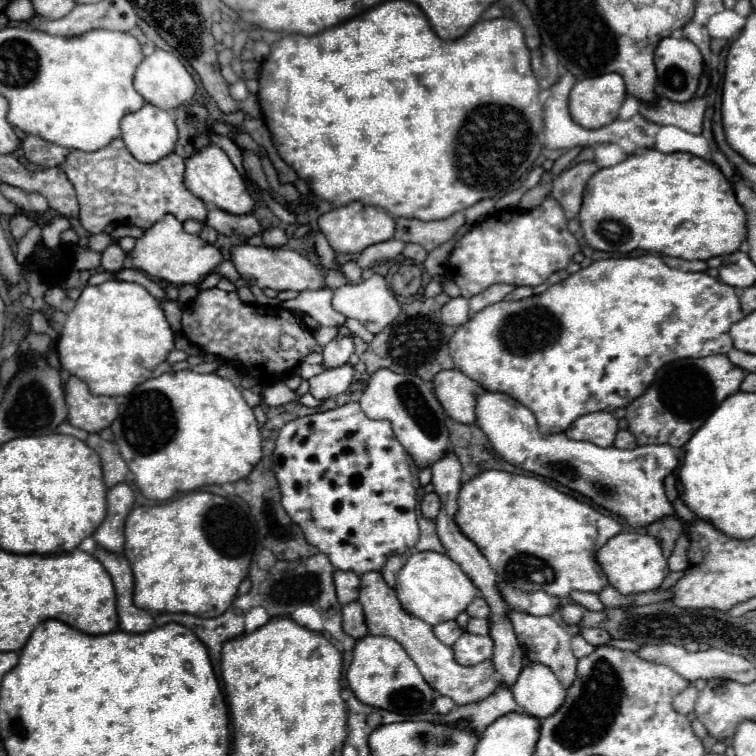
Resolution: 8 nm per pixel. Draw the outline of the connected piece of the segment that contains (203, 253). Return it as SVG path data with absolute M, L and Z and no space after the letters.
M172 214L164 216L150 230L146 230L146 234L140 240L136 240L130 258L134 262L134 268L146 272L152 280L160 280L176 286L196 284L202 276L210 274L224 260L222 252L214 244L208 244L200 236L184 232L182 222L176 220Z

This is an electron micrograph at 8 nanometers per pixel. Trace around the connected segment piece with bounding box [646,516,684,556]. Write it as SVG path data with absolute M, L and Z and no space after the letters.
M664 516L664 518L648 524L646 530L648 530L648 534L652 534L654 538L658 538L662 542L664 554L670 556L672 548L674 548L674 542L682 534L684 528L682 528L682 522L676 516Z

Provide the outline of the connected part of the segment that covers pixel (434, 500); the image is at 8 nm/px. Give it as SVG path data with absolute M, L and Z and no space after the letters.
M436 492L426 494L426 496L422 498L422 502L420 502L420 510L422 510L422 514L424 514L426 518L434 520L434 518L438 516L438 510L440 510L440 498L438 498L438 494L436 494Z

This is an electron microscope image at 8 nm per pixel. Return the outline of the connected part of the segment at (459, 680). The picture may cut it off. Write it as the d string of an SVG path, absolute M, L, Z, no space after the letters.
M366 572L360 576L362 586L360 586L360 596L358 602L364 608L364 618L370 634L376 636L388 636L400 642L400 646L410 654L410 658L416 662L420 674L424 680L430 684L430 688L438 690L442 696L448 696L454 700L456 706L464 704L474 704L484 698L488 698L492 692L496 692L498 682L492 678L494 664L490 660L484 660L484 664L476 666L462 666L454 658L454 650L446 644L442 644L436 636L430 624L422 622L416 616L410 616L398 602L396 592L384 582L380 572Z

